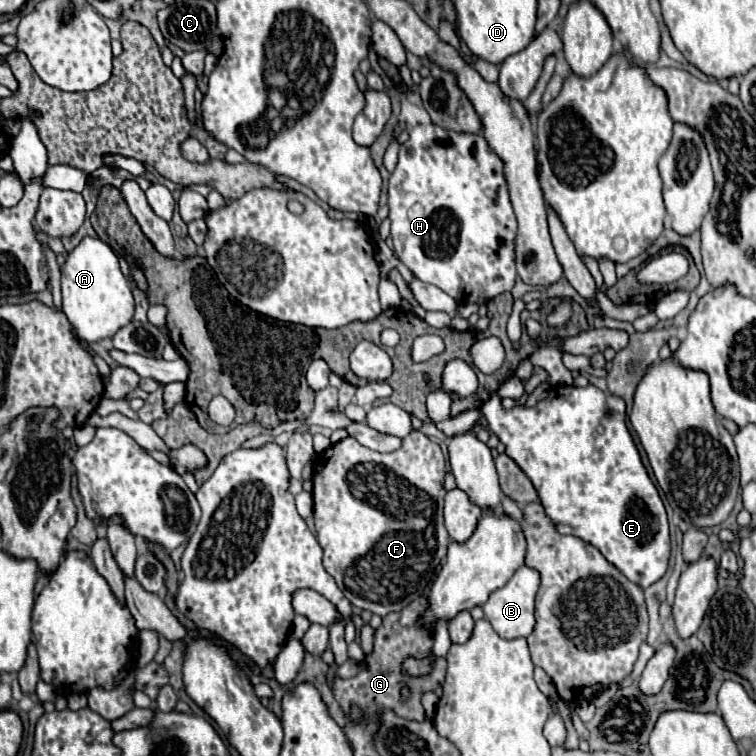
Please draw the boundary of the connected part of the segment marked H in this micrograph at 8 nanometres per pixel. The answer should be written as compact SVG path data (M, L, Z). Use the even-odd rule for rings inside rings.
M416 84L401 102L399 121L405 122L409 139L399 149L399 163L391 173L387 187L391 239L397 257L417 279L439 287L457 299L459 305L483 305L497 295L511 291L519 277L515 267L517 219L509 199L505 163L501 163L499 155L493 155L493 149L485 143L483 135L437 127L423 107Z

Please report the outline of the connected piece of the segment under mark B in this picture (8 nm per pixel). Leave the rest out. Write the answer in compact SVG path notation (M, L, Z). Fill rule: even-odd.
M519 567L515 575L507 581L505 587L497 589L489 601L483 605L485 619L493 625L499 637L503 639L519 639L519 637L529 637L535 627L535 593L539 587L539 573L529 567Z

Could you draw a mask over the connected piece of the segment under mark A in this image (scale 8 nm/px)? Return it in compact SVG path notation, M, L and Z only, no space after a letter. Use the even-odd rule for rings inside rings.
M85 237L69 255L61 269L61 291L63 291L63 313L67 315L77 337L95 343L111 339L121 327L133 319L135 301L131 295L129 281L119 269L119 261L111 247L95 237Z

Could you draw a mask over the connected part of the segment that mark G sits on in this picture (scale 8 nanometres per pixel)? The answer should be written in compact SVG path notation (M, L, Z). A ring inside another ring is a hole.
M415 599L413 603L409 603L409 607L397 611L397 613L385 615L381 627L375 631L373 655L365 657L363 669L359 671L359 675L355 675L351 679L335 679L333 693L345 713L349 711L351 705L359 705L369 713L375 713L381 707L389 707L405 719L415 719L415 721L425 719L425 711L423 711L419 699L421 699L423 691L435 691L435 687L439 683L443 683L445 669L447 669L445 659L435 659L433 671L429 675L425 675L425 679L409 679L411 695L409 695L409 699L401 699L401 683L405 683L405 675L401 675L401 663L409 655L413 655L413 659L425 659L425 655L431 655L431 645L433 645L431 633L427 629L419 629L415 625L417 617L423 613L425 607L427 607L425 599Z

